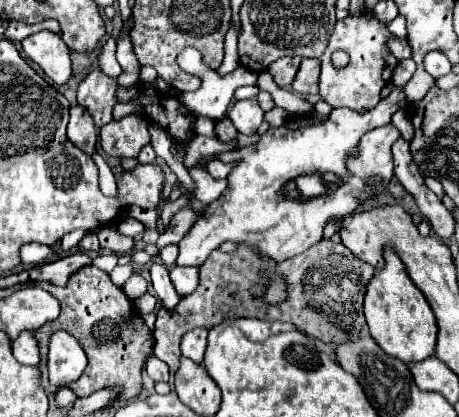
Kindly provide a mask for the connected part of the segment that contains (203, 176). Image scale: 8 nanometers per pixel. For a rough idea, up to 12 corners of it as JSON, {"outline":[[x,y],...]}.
{"outline":[[206,168],[190,170],[196,180],[192,196],[210,204],[222,196],[228,182],[214,180]]}

